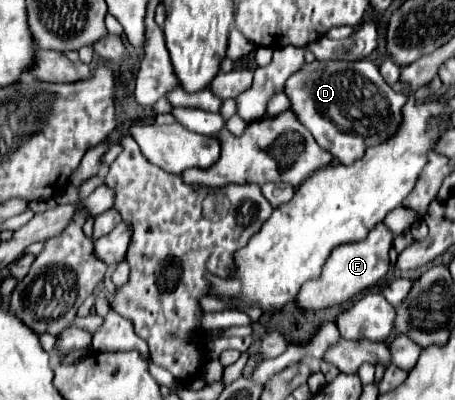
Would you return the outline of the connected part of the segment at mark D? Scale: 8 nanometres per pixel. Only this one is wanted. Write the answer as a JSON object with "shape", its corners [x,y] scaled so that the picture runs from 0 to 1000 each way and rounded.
{"shape":[[[692,148],[688,158],[666,158],[666,168],[626,203],[626,238],[640,253],[640,278],[648,283],[653,303],[666,308],[684,328],[684,338],[692,343],[705,373],[723,378],[754,413],[776,408],[789,388],[798,388],[807,368],[855,348],[877,318],[881,268],[895,253],[886,248],[886,238],[868,233],[837,198],[833,173],[811,148],[793,148],[793,153],[701,153]]]}

